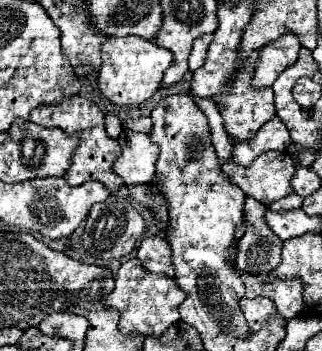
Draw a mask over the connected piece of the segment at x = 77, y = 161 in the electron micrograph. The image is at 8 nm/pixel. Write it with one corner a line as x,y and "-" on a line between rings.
67,96
61,102
43,104
43,106
33,108
29,120
33,120
35,124
41,124
45,128
61,128
63,132
79,134
79,144
77,144
77,150
73,152
71,166
63,176
69,186
81,186
89,180
101,182
111,192
117,192
121,186
125,186
125,182
113,172
113,162
121,156
121,146
117,140
107,136
105,122
103,122
105,114
99,110
99,106
95,102
91,102
83,96

